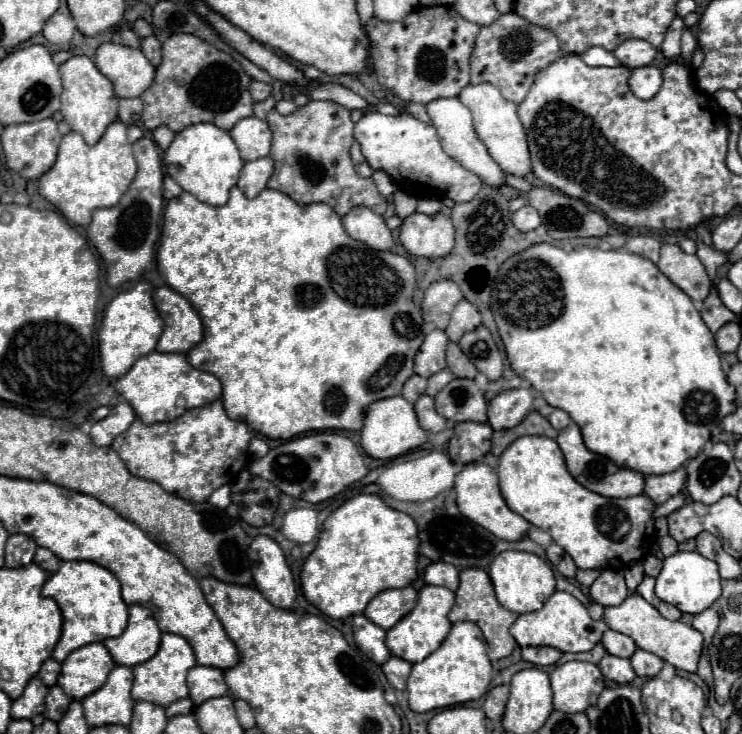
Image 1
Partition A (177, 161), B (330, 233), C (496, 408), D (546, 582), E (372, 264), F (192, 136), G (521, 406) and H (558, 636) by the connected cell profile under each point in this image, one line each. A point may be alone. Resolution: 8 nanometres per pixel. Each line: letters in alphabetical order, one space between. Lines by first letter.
A F
B E
C G
D
H

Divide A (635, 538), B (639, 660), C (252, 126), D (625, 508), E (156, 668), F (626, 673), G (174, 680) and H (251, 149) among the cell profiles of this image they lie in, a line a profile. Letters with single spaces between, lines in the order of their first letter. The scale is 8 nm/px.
A D
B
C H
E G
F

